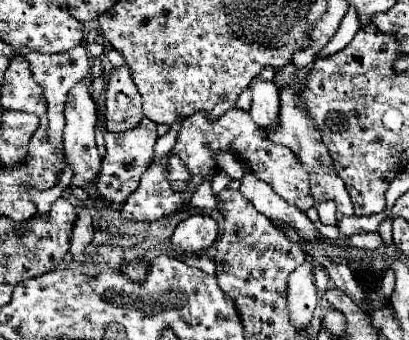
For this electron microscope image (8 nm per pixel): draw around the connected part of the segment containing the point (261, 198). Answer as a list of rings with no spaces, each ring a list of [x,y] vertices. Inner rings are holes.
[[[248,173],[244,175],[242,179],[242,187],[240,191],[244,193],[244,197],[266,217],[270,219],[276,219],[276,221],[284,221],[284,223],[290,223],[294,225],[300,235],[312,243],[316,243],[316,229],[314,229],[314,223],[310,221],[306,213],[300,211],[293,205],[288,205],[284,199],[280,199],[272,187],[264,181],[260,181],[256,175]]]

